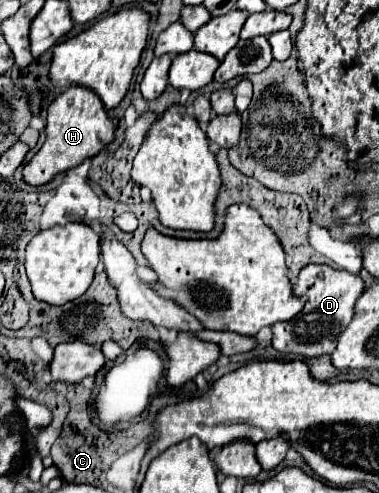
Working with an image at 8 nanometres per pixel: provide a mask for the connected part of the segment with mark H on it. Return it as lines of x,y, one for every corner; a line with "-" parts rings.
73,87
73,91
63,91
49,105
45,131
47,131
47,139
43,147
23,167
23,179
33,187
49,183
55,175
81,165
85,159
95,157
109,143
115,141
115,127
107,117
107,111
101,107
101,99
97,99
93,91
81,91
81,87

